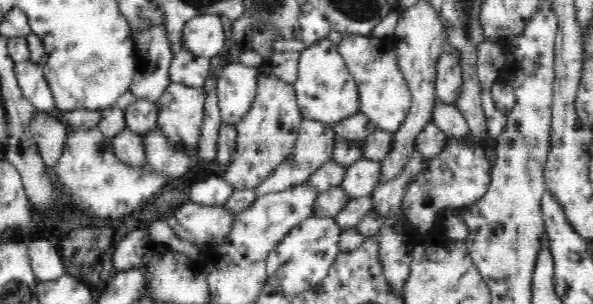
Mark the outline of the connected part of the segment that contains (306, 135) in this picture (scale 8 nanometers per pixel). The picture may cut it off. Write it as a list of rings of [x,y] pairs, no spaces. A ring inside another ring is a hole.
[[[303,119],[301,127],[299,127],[299,135],[297,135],[290,154],[279,165],[273,168],[273,171],[271,171],[263,183],[255,188],[256,191],[261,196],[309,184],[314,177],[315,171],[325,163],[333,160],[336,141],[337,135],[333,130],[333,126],[325,125],[321,121],[314,119],[313,121],[305,121]]]

